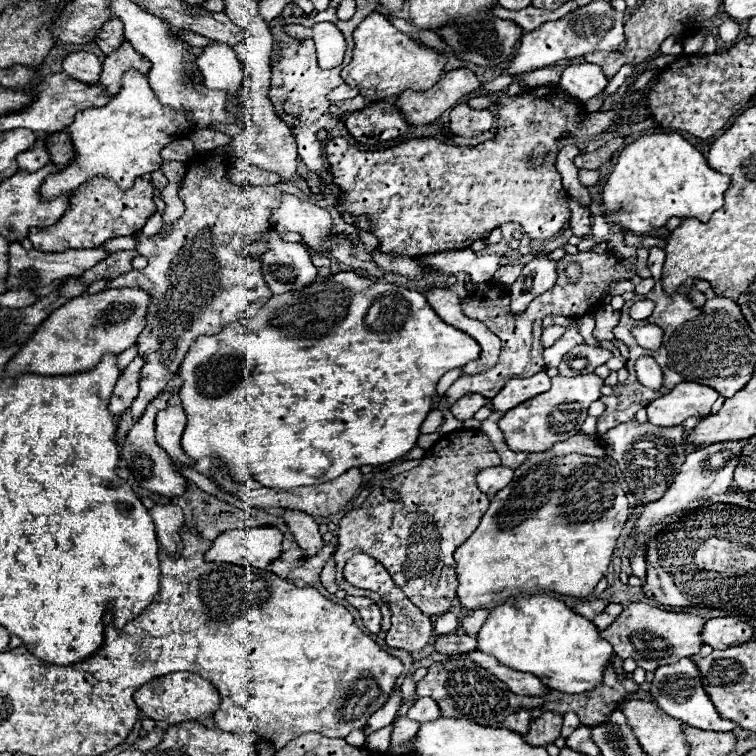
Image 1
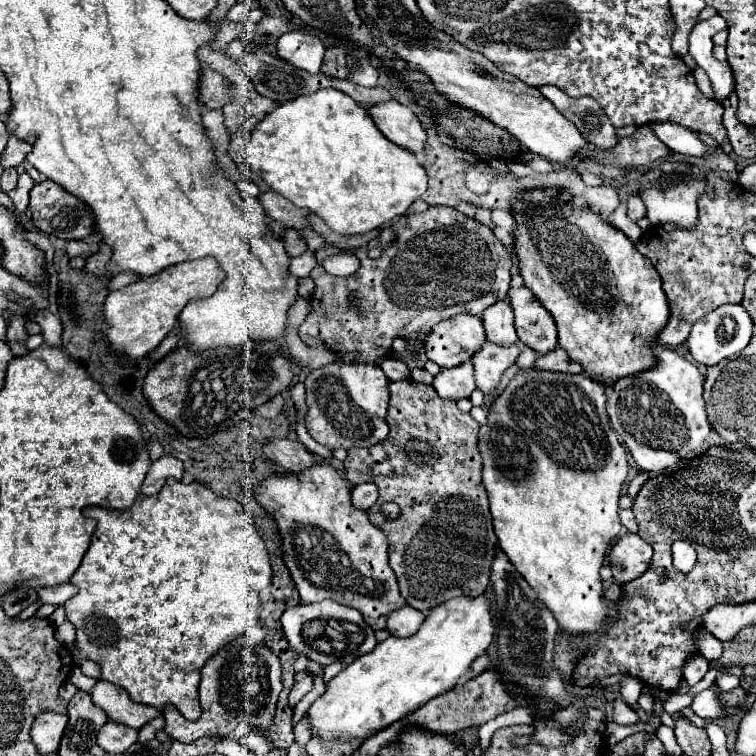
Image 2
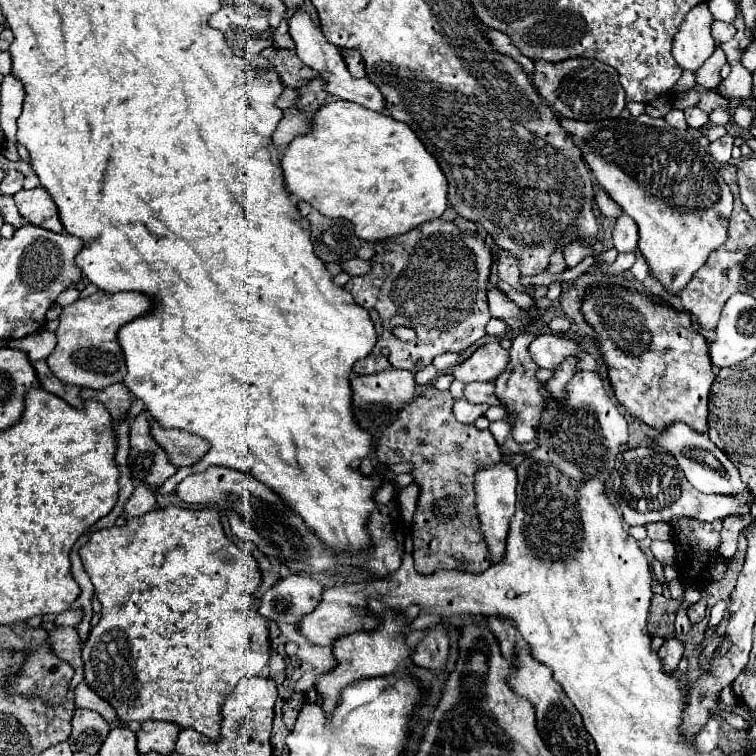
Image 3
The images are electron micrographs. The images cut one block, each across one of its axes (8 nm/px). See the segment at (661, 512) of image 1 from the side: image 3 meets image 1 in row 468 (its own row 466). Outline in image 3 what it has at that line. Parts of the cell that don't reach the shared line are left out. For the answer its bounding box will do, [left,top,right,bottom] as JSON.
[650,422,748,494]

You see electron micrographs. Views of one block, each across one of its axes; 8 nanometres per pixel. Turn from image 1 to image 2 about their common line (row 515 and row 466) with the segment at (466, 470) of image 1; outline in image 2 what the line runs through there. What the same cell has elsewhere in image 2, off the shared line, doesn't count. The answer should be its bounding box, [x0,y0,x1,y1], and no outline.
[346,378,498,612]

